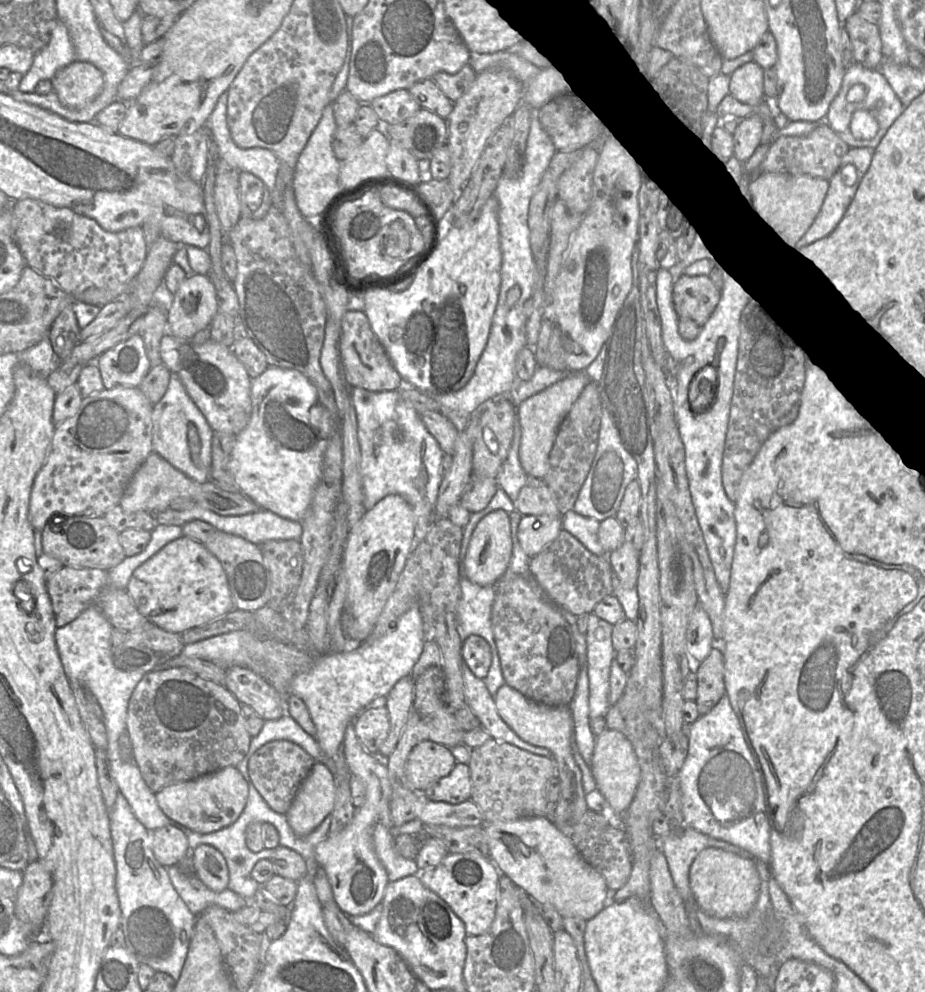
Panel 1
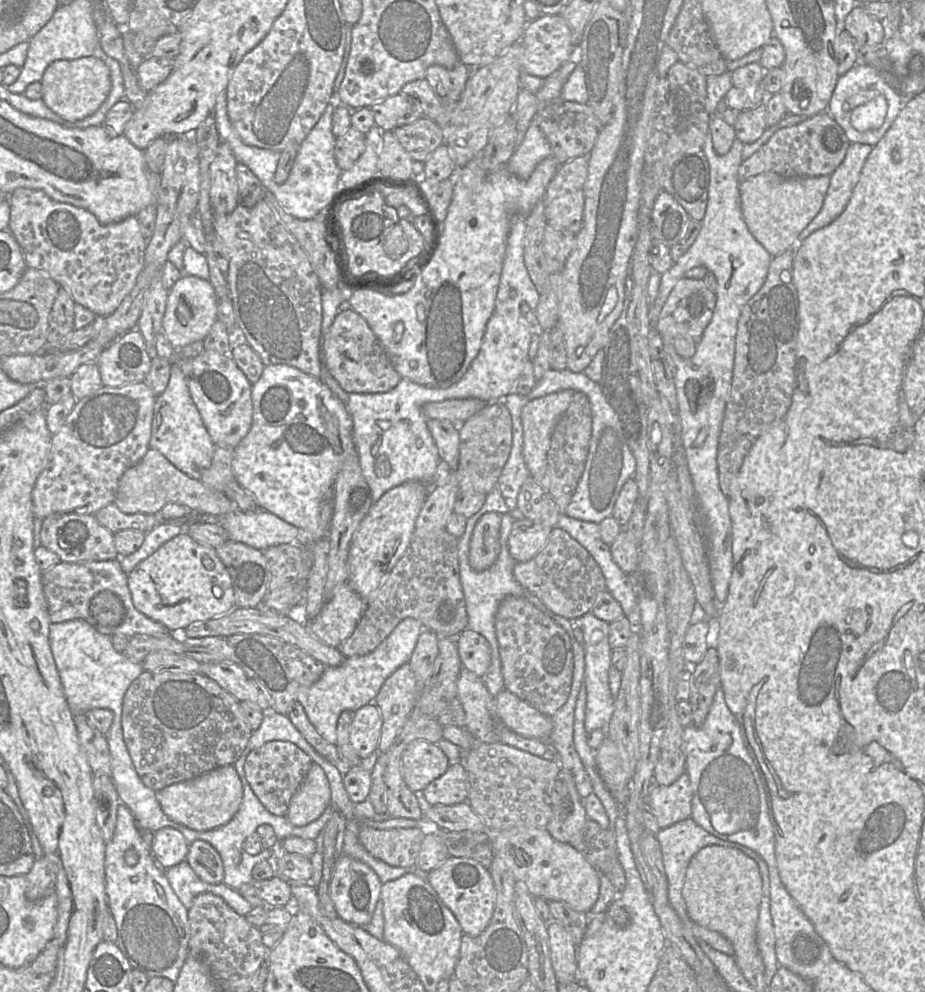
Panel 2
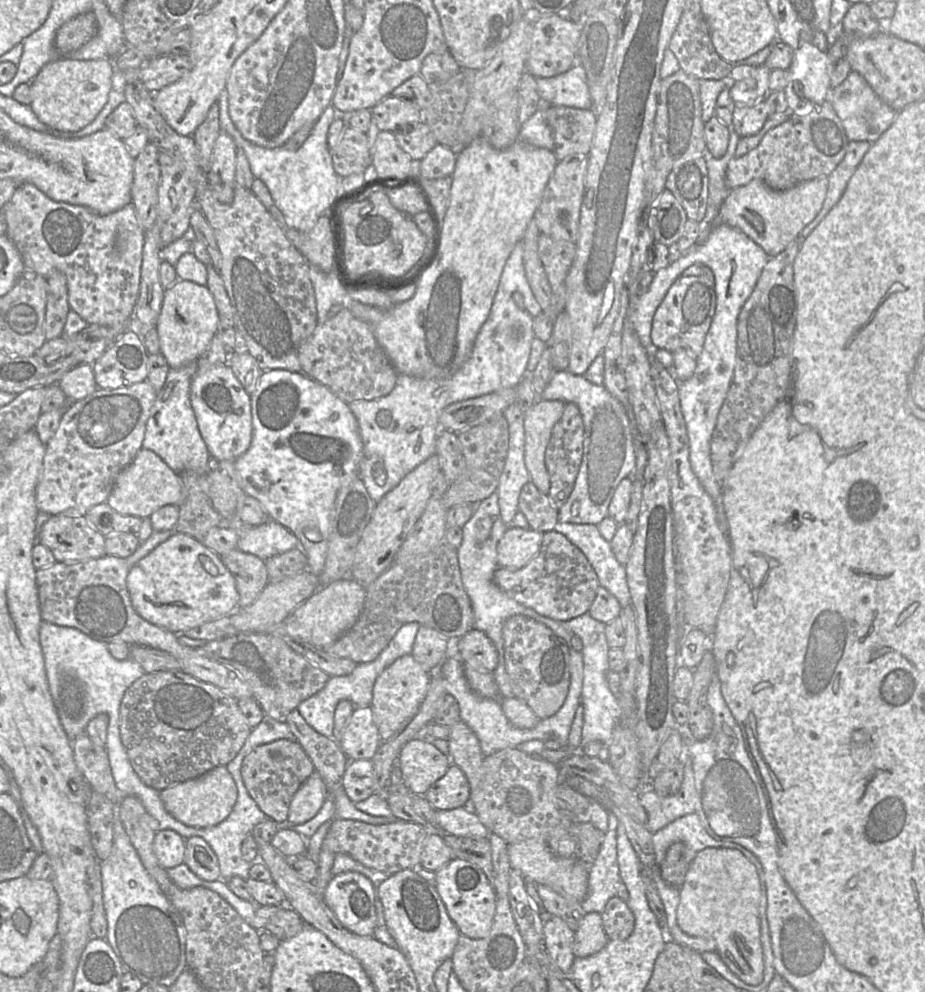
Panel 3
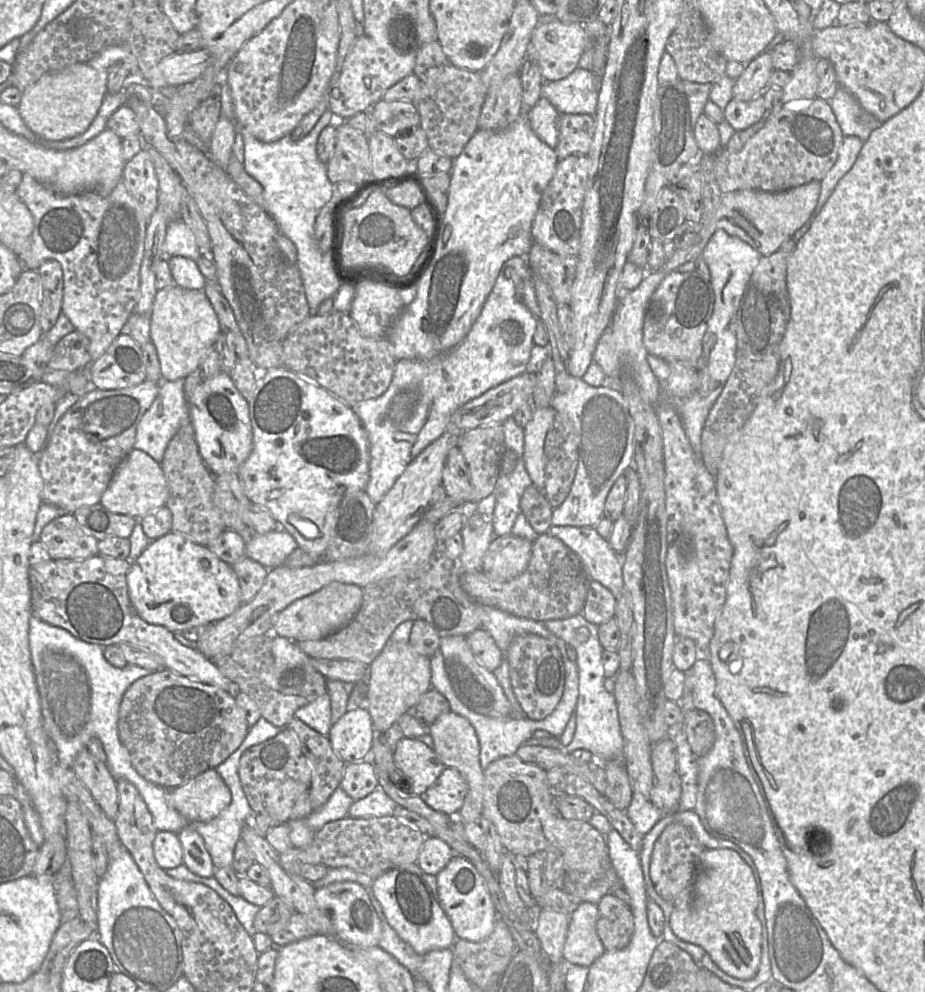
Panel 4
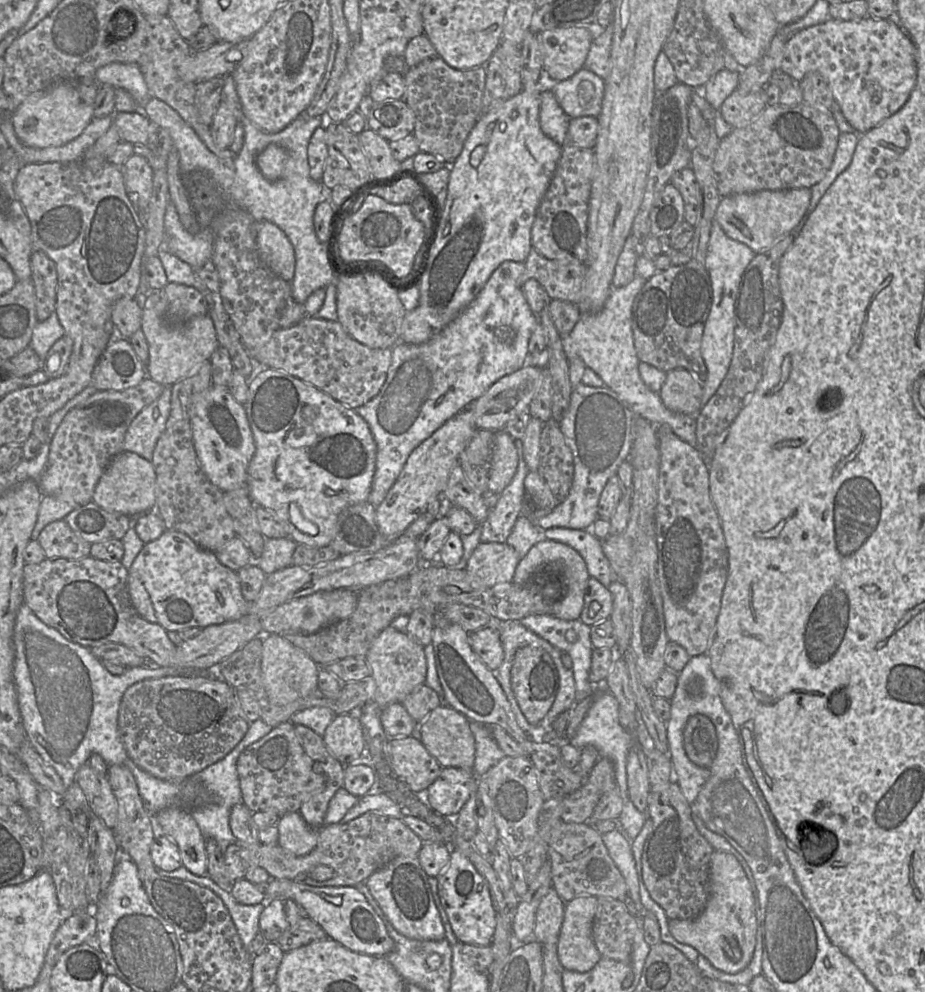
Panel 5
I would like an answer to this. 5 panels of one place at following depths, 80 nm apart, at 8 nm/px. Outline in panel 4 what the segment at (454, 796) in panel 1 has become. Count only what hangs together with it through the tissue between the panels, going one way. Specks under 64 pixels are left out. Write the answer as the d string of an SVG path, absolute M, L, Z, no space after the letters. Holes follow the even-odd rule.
M446 767L434 783L421 795L432 809L450 817L457 816L468 792L468 784L455 768Z

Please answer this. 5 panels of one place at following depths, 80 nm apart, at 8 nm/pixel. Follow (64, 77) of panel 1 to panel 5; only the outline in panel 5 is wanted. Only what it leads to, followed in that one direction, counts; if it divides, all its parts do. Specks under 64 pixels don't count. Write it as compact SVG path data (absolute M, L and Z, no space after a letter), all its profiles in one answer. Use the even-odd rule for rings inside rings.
M60 81L47 89L32 93L10 113L19 140L30 147L62 146L78 137L93 119L94 102L100 85Z

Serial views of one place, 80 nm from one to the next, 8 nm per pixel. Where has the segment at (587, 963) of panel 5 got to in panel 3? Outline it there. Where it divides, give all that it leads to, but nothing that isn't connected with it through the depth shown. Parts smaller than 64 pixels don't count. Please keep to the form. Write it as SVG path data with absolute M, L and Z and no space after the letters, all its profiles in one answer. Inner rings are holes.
M587 913L580 920L575 931L573 954L577 958L591 956L603 949L608 941L601 914Z

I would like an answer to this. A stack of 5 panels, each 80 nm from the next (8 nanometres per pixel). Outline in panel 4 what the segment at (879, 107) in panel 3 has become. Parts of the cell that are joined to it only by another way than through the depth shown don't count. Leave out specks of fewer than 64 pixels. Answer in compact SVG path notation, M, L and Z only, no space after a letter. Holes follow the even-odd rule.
M842 87L837 89L829 103L843 136L856 136L865 142L881 124L861 107L850 92Z

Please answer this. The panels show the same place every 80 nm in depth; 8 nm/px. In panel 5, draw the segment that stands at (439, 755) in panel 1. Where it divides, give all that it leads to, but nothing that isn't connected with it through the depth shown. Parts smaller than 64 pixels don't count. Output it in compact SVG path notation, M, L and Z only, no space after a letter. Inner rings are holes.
M394 737L389 750L396 774L415 794L424 793L441 772L440 764L416 738Z

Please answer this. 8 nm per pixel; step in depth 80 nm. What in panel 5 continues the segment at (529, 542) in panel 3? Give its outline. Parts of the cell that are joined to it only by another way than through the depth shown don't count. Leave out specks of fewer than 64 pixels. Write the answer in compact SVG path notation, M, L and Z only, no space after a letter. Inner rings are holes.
M481 542L467 561L465 570L473 581L493 587L499 583L512 583L520 560L517 551L506 542Z

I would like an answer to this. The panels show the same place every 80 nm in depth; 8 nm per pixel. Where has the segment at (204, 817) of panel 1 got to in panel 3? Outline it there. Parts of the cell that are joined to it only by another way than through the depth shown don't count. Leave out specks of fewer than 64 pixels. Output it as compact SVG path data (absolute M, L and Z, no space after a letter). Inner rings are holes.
M218 766L194 779L161 790L160 798L175 819L187 826L205 828L228 817L237 800L237 786L226 766Z

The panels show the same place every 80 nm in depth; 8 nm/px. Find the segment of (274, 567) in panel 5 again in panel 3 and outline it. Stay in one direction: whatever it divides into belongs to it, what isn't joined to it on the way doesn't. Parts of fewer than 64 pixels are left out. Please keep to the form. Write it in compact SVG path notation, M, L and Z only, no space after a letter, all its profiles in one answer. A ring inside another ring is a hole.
M269 519L258 526L239 528L237 549L253 554L262 560L301 548L298 538L282 524Z

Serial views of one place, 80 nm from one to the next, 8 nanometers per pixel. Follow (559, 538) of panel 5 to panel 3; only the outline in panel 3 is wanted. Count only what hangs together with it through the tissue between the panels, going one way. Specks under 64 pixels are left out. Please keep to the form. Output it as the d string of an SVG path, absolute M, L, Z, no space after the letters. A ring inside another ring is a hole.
M557 522L553 530L565 535L572 544L583 552L595 570L600 586L615 596L621 607L631 605L631 595L627 584L625 565L616 559L610 542L601 535L597 525Z

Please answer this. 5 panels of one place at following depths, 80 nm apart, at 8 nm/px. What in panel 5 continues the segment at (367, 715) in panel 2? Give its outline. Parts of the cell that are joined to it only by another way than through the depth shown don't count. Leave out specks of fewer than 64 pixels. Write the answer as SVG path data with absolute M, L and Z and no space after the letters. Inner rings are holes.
M357 714L336 715L323 735L324 743L344 766L364 761L365 740Z

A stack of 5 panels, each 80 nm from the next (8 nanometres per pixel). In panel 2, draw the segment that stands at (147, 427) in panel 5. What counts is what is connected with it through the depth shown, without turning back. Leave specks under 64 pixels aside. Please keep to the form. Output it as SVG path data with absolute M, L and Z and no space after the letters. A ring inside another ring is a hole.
M204 340L196 341L176 350L175 361L171 363L169 383L165 391L155 400L149 442L150 448L159 451L178 470L195 480L200 480L203 473L211 466L215 444L191 398L186 378L179 363L195 358L203 351Z

